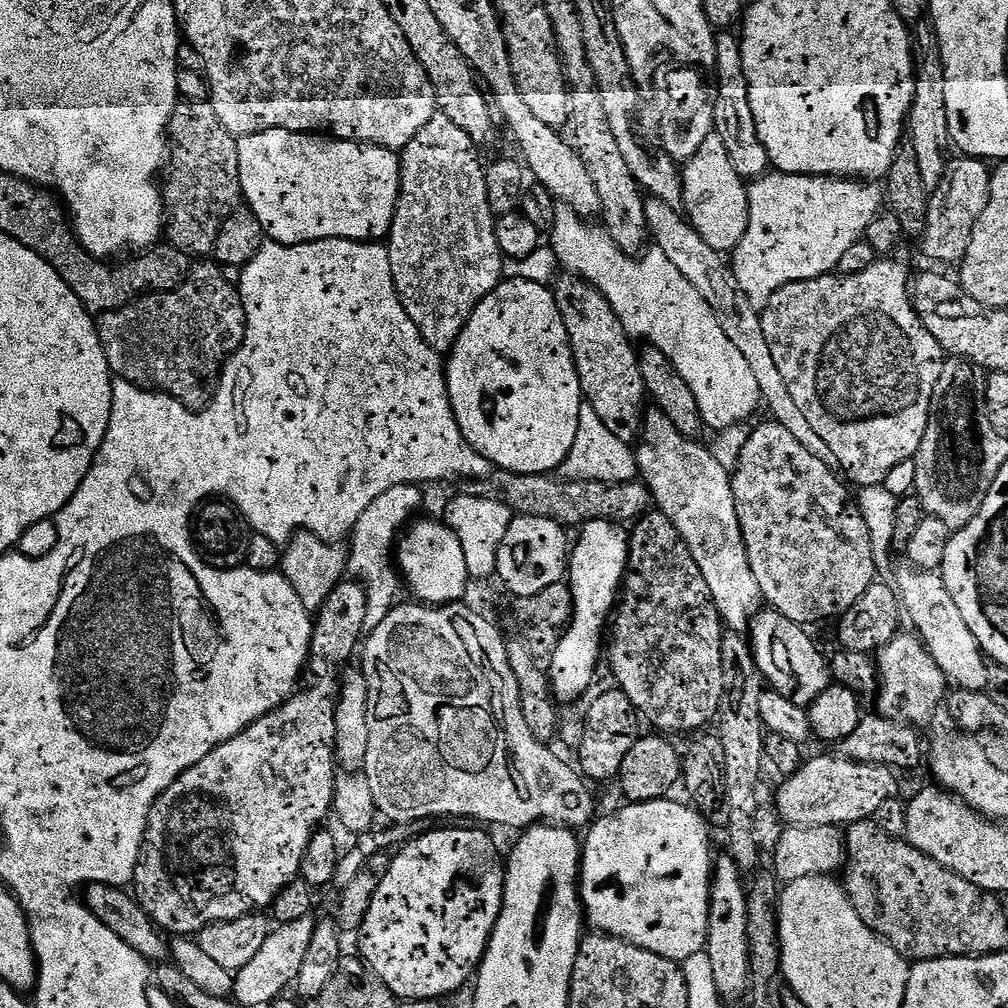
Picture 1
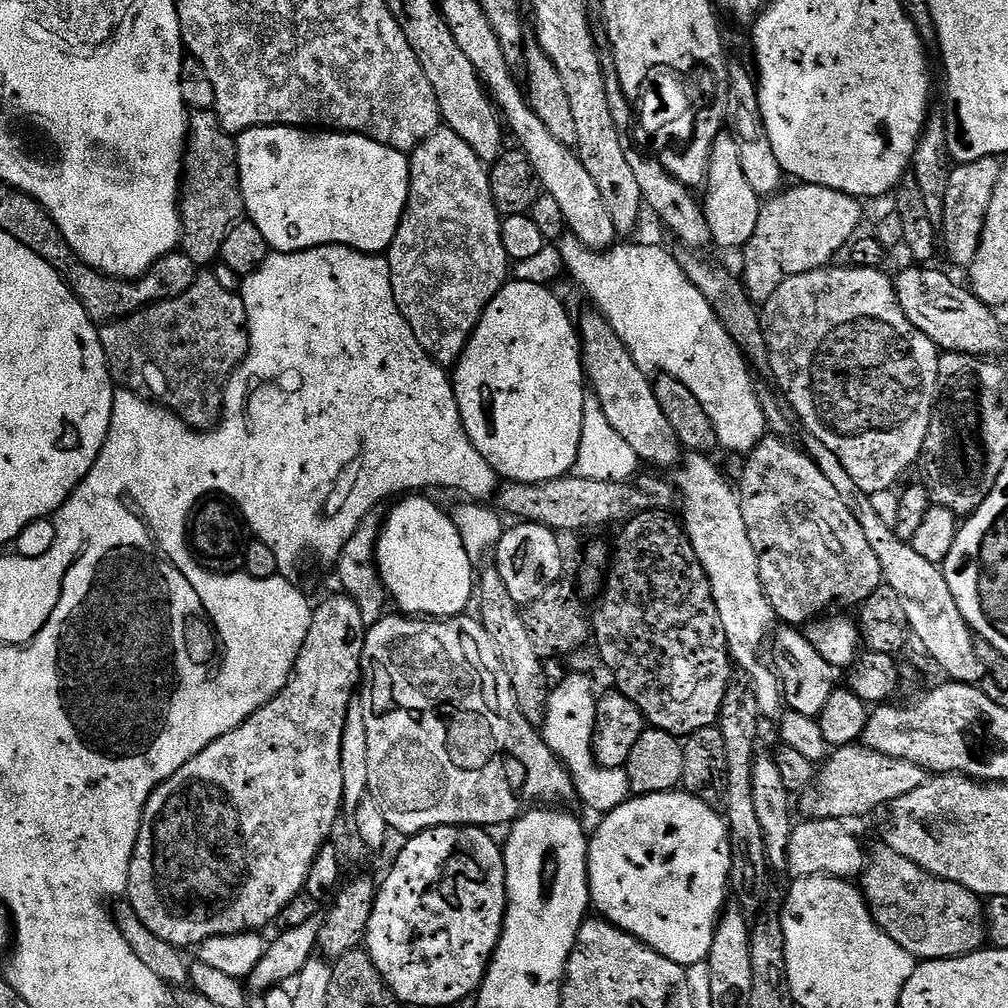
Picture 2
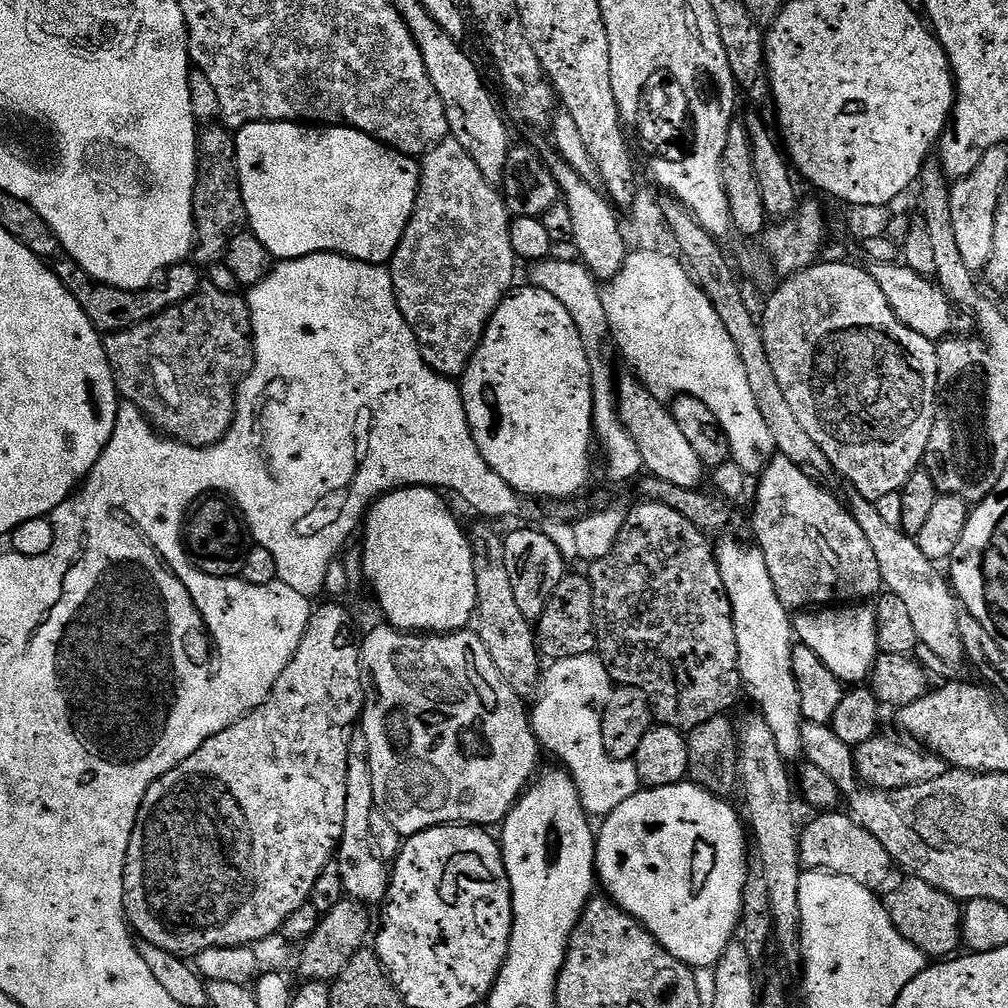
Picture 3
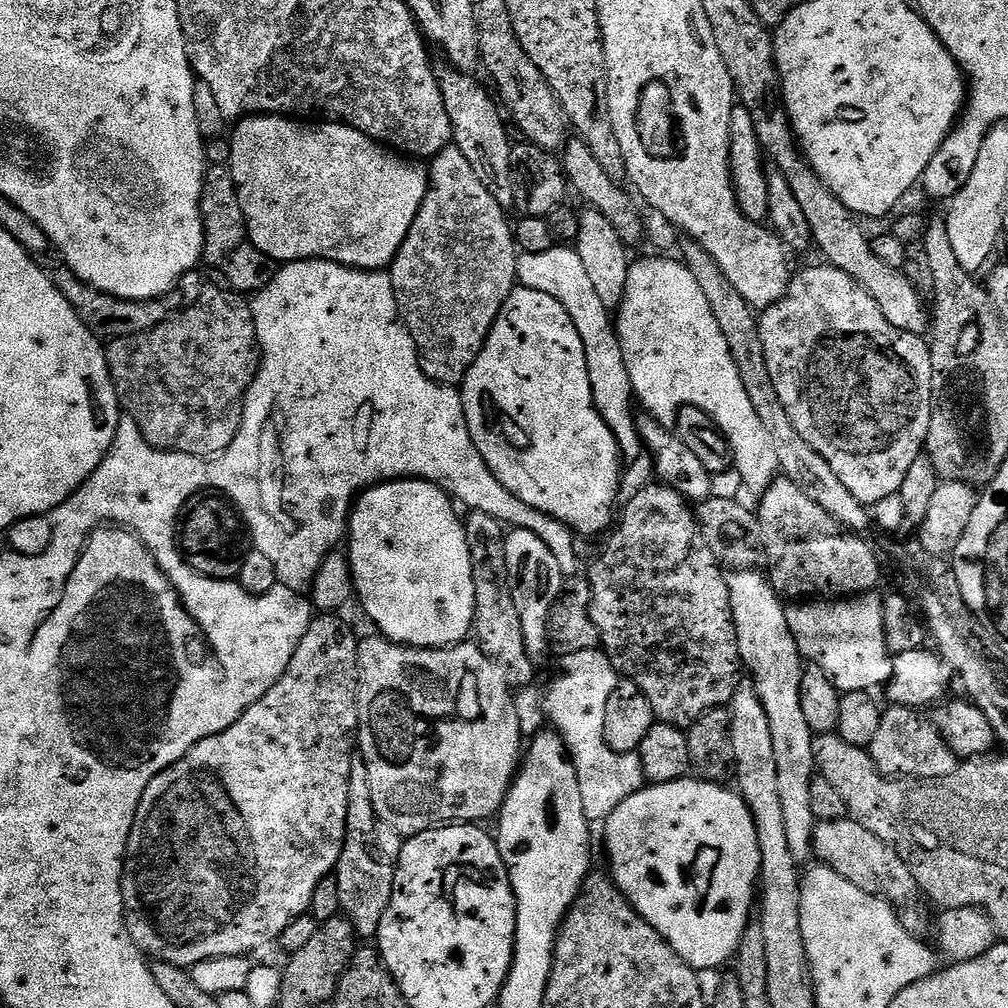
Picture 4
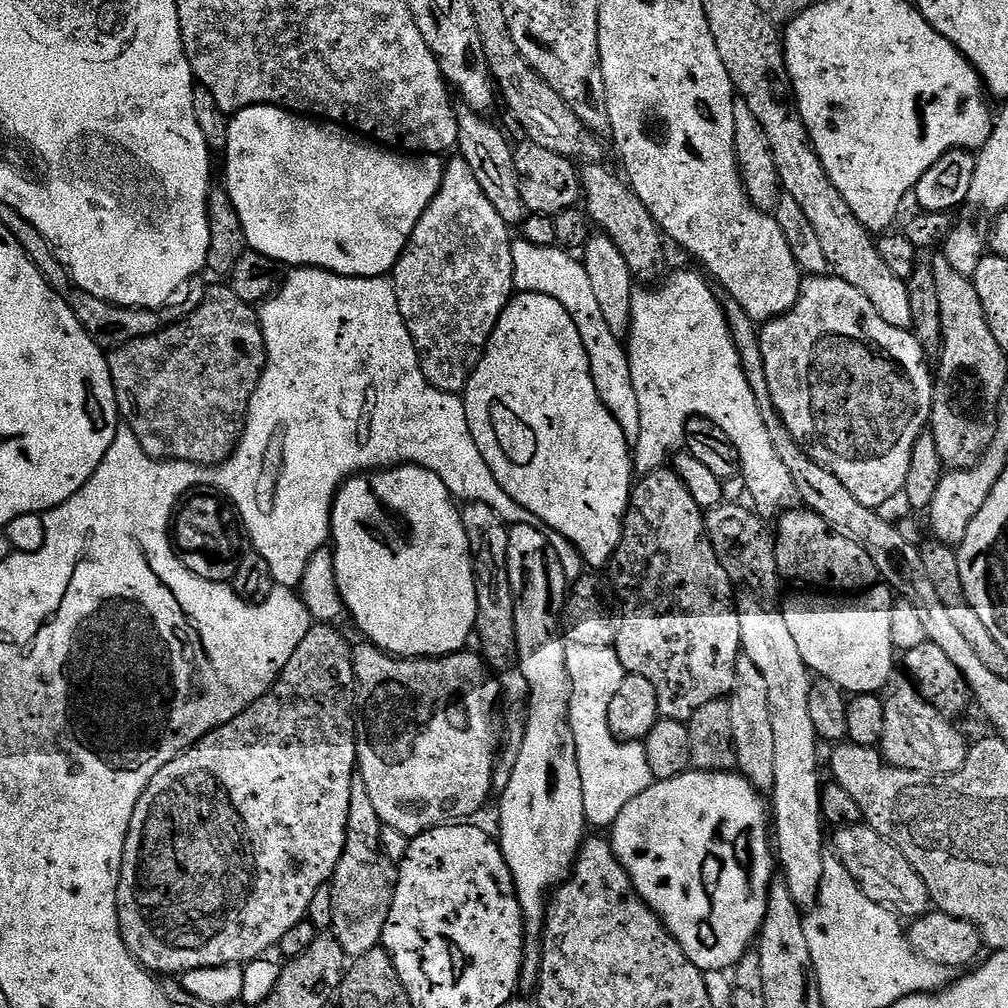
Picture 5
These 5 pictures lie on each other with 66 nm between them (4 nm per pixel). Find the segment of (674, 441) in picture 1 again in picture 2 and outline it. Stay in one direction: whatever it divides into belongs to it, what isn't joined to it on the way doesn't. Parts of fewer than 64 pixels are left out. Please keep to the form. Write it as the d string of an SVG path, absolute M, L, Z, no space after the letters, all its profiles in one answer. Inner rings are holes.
M688 454L675 469L674 485L679 492L679 507L684 508L682 527L688 536L702 570L710 578L714 602L722 618L722 630L726 630L729 649L736 648L734 660L749 672L752 689L758 702L761 717L773 718L781 715L784 703L784 689L775 671L760 661L760 647L769 643L774 632L774 613L764 593L762 578L758 574L758 554L750 543L746 530L746 518L742 518L742 506L733 481L704 454Z

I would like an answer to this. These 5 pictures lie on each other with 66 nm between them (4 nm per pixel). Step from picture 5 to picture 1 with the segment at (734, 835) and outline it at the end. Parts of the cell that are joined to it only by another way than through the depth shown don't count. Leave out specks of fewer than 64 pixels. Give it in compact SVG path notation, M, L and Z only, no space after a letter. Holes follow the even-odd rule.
M672 799L651 800L645 804L628 804L621 812L616 812L613 816L601 815L587 829L588 841L585 839L582 844L579 886L583 915L586 917L587 923L589 920L596 927L593 929L597 933L605 936L617 936L620 940L630 942L642 950L650 950L667 960L682 962L686 958L690 958L690 954L704 951L704 943L708 937L708 895L712 885L714 851L712 852L712 844L708 841L708 832L710 833L708 821L696 811L695 807L689 806L687 803L679 804L678 801Z

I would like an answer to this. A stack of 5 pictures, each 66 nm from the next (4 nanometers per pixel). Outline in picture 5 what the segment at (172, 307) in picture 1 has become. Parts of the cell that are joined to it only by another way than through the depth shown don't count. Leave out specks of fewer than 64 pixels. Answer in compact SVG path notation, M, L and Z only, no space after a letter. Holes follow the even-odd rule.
M231 286L224 288L212 288L204 296L204 301L196 309L189 311L184 319L176 324L164 328L158 334L150 334L146 338L138 338L134 342L126 342L120 348L111 349L107 353L108 365L110 366L110 378L114 382L114 394L116 395L116 405L120 411L121 421L134 430L134 438L146 450L146 454L152 460L181 460L191 464L203 464L205 466L219 466L231 456L236 449L236 444L240 440L240 435L244 432L244 423L248 417L248 407L250 398L258 386L258 382L264 373L264 367L268 361L266 346L264 345L264 335L260 329L260 317L257 309L253 305L242 302L238 294L234 294Z

